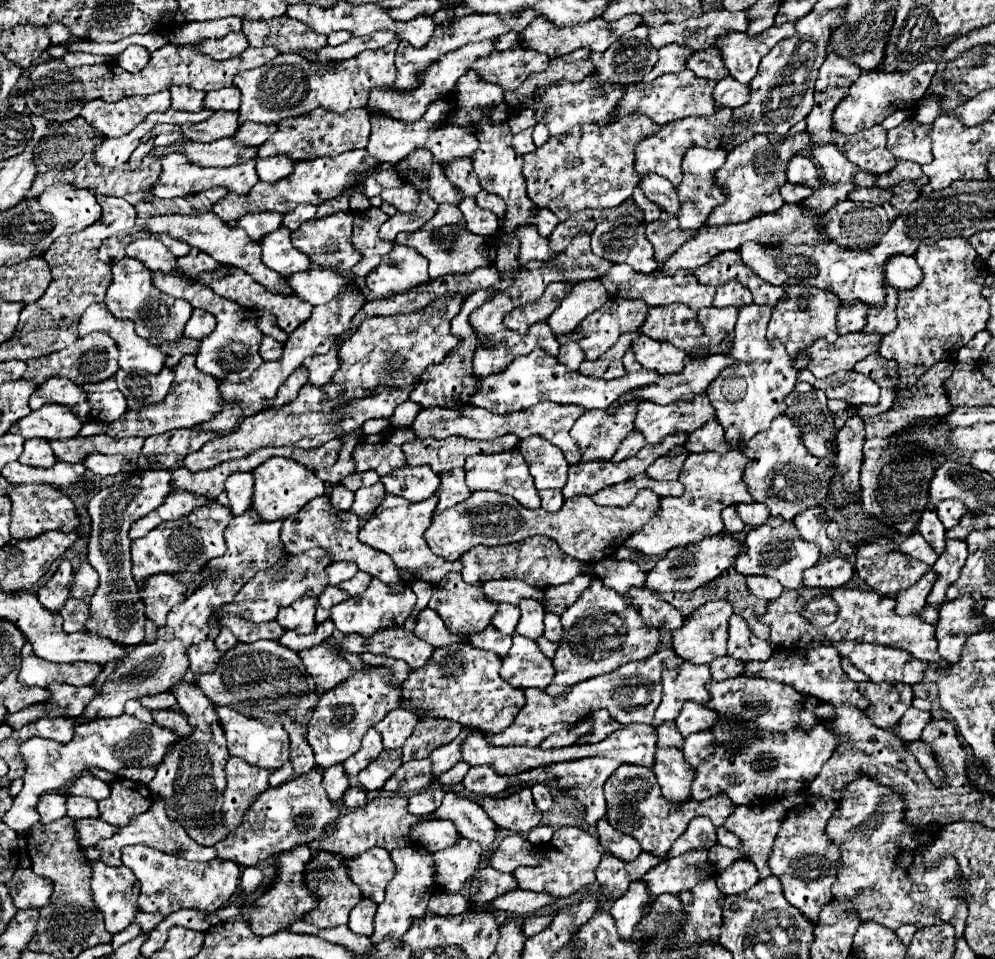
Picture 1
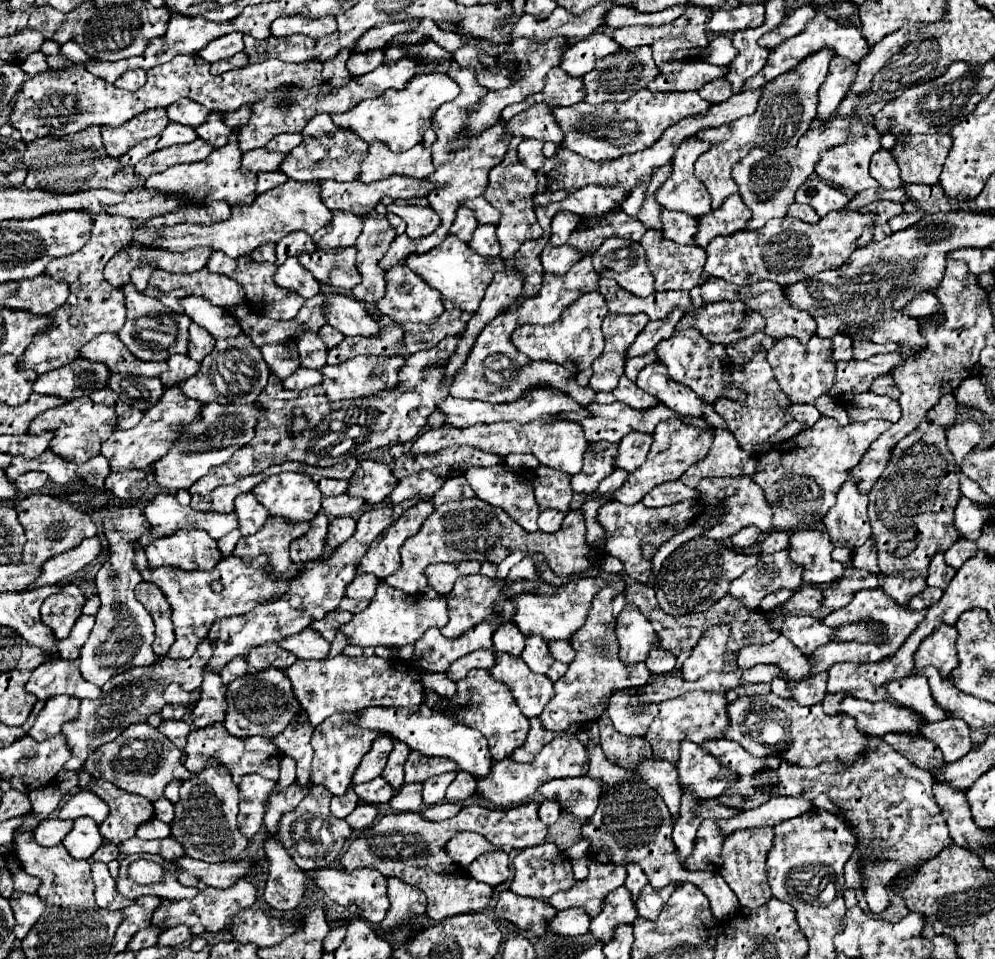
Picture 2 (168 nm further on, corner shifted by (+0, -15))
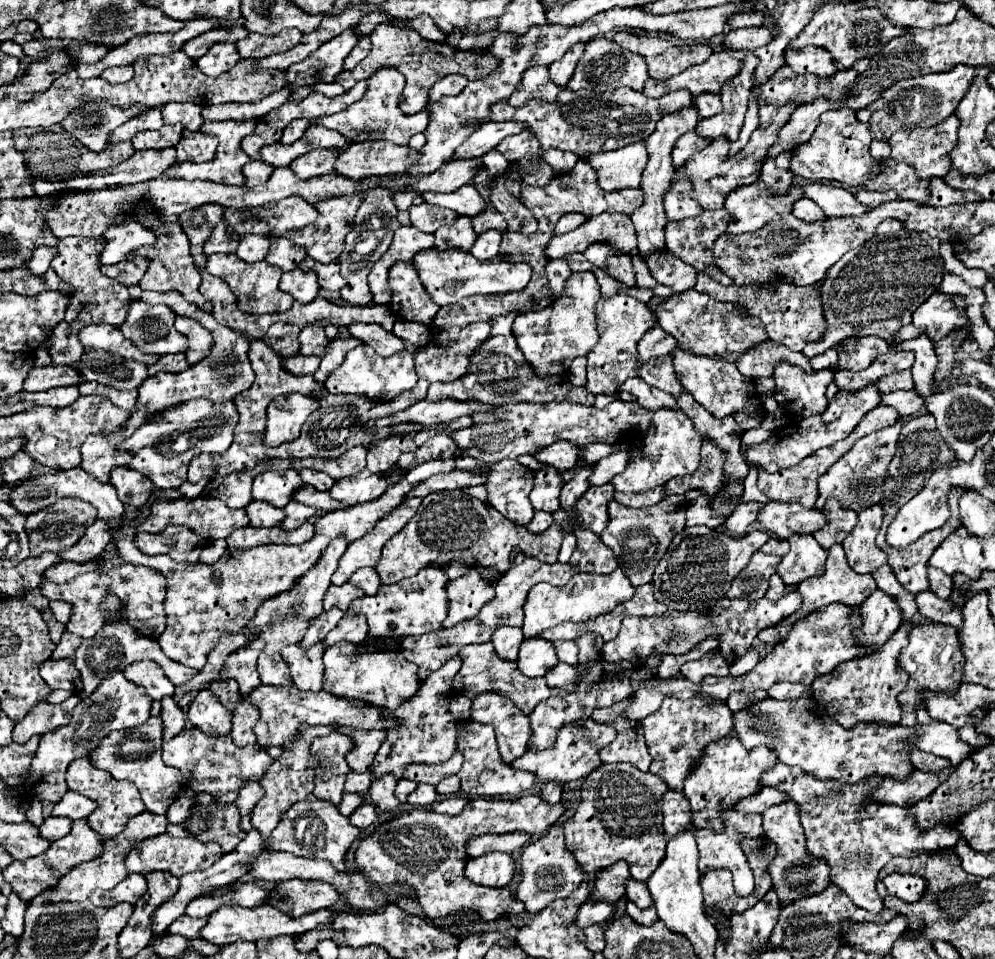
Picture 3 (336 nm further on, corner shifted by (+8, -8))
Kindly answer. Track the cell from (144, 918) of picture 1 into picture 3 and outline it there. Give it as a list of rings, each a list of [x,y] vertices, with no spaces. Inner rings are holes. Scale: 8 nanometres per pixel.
[[[179,916],[167,930],[169,934],[181,934],[185,938],[197,938],[201,928],[207,924],[209,918],[189,918],[189,916]]]

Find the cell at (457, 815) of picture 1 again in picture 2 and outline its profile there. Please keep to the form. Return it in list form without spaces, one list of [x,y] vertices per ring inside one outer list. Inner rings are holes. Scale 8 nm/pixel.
[[[503,849],[487,851],[481,857],[477,857],[473,865],[467,867],[467,871],[475,881],[483,881],[495,887],[509,879],[509,857]]]

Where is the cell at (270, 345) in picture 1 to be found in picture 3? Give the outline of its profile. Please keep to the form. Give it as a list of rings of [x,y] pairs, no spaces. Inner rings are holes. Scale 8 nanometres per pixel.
[[[275,322],[269,332],[265,334],[265,342],[281,356],[281,358],[289,358],[299,354],[299,332],[301,328],[295,324],[285,324],[285,322]]]

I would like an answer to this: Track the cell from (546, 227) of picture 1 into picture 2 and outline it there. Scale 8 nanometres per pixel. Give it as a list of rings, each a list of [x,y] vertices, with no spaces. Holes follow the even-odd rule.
[[[557,213],[551,221],[551,235],[549,235],[549,245],[557,247],[557,245],[563,245],[571,231],[577,227],[579,223],[579,217],[575,213]]]

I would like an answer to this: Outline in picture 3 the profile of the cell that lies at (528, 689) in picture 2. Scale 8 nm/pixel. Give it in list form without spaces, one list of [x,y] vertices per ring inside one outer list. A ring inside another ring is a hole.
[[[491,642],[489,644],[473,644],[473,646],[465,646],[461,648],[459,652],[459,658],[461,658],[461,668],[459,672],[455,674],[453,678],[453,692],[457,694],[463,694],[467,698],[475,698],[483,692],[499,692],[507,698],[513,700],[513,704],[517,704],[517,708],[525,714],[531,714],[533,708],[547,700],[551,696],[551,690],[545,682],[545,678],[537,678],[537,680],[529,680],[527,676],[521,676],[521,672],[517,672],[517,664],[509,664],[507,660],[501,660],[495,652],[493,652],[493,646]]]

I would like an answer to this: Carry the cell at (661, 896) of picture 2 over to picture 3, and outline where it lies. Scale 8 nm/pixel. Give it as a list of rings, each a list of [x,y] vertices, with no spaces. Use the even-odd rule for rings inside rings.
[[[627,902],[627,916],[631,916],[637,924],[641,924],[641,926],[651,926],[651,924],[655,924],[657,920],[659,920],[659,916],[657,916],[657,912],[655,912],[655,908],[645,908],[645,910],[641,910],[641,908],[637,908],[633,902]]]

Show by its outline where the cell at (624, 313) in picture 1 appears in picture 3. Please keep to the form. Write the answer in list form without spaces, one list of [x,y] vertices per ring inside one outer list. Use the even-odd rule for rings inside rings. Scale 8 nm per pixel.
[[[613,296],[609,300],[599,300],[597,304],[597,330],[599,342],[587,354],[587,384],[591,394],[615,394],[627,378],[637,378],[639,354],[637,342],[643,334],[657,326],[657,316],[631,296]]]

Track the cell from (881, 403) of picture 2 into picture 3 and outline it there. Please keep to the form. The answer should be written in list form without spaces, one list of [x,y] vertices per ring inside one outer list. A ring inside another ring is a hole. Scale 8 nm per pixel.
[[[899,390],[891,394],[883,394],[881,404],[891,404],[903,418],[909,418],[923,408],[923,398],[915,390],[907,390],[907,392]]]

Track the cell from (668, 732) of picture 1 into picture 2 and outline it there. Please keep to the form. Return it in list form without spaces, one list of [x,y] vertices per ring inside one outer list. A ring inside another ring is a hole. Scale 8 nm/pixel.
[[[681,741],[679,759],[675,763],[679,781],[691,787],[697,799],[713,799],[733,783],[733,771],[725,771],[713,755],[705,755],[697,743]]]

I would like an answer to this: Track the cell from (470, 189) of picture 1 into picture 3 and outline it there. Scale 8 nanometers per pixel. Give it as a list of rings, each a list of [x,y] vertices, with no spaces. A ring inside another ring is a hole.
[[[459,216],[455,224],[443,226],[435,232],[435,248],[437,250],[449,250],[449,248],[459,248],[469,252],[471,246],[475,244],[477,234],[471,228],[471,220],[467,216]]]

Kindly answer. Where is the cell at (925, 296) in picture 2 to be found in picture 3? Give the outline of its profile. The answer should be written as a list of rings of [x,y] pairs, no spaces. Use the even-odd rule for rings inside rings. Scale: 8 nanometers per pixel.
[[[935,292],[913,312],[913,324],[917,328],[927,328],[927,336],[933,342],[949,336],[957,328],[971,328],[969,318],[959,312],[953,300],[943,292]]]

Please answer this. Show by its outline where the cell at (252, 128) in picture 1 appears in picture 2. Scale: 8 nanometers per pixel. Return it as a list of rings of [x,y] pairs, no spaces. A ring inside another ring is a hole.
[[[281,133],[281,135],[277,135],[277,137],[273,137],[267,145],[265,145],[265,149],[267,151],[279,151],[279,153],[289,153],[293,147],[297,147],[301,143],[301,135],[299,133],[293,133],[293,135],[285,135],[285,133]]]

